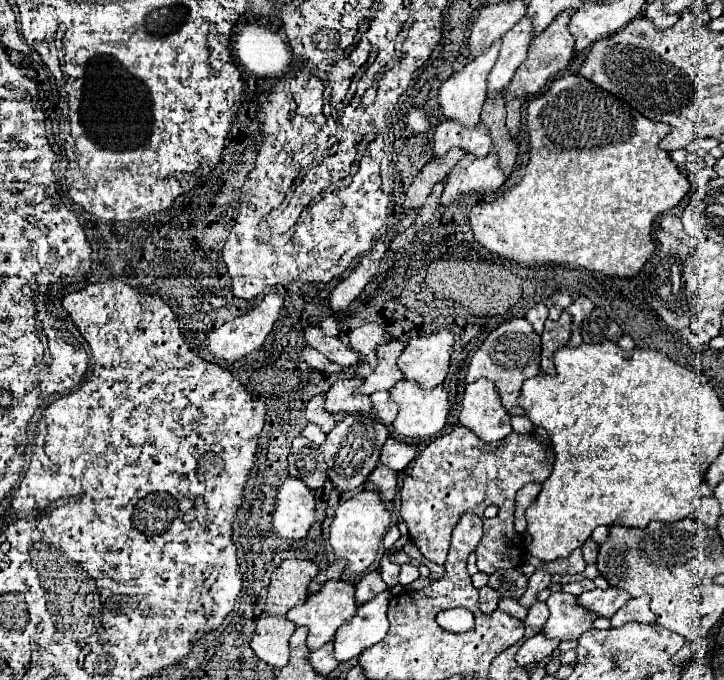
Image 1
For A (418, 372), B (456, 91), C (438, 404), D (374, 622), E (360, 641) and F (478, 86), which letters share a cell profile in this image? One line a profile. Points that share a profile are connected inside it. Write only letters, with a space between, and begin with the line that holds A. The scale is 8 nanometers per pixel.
A
B F
C
D E

